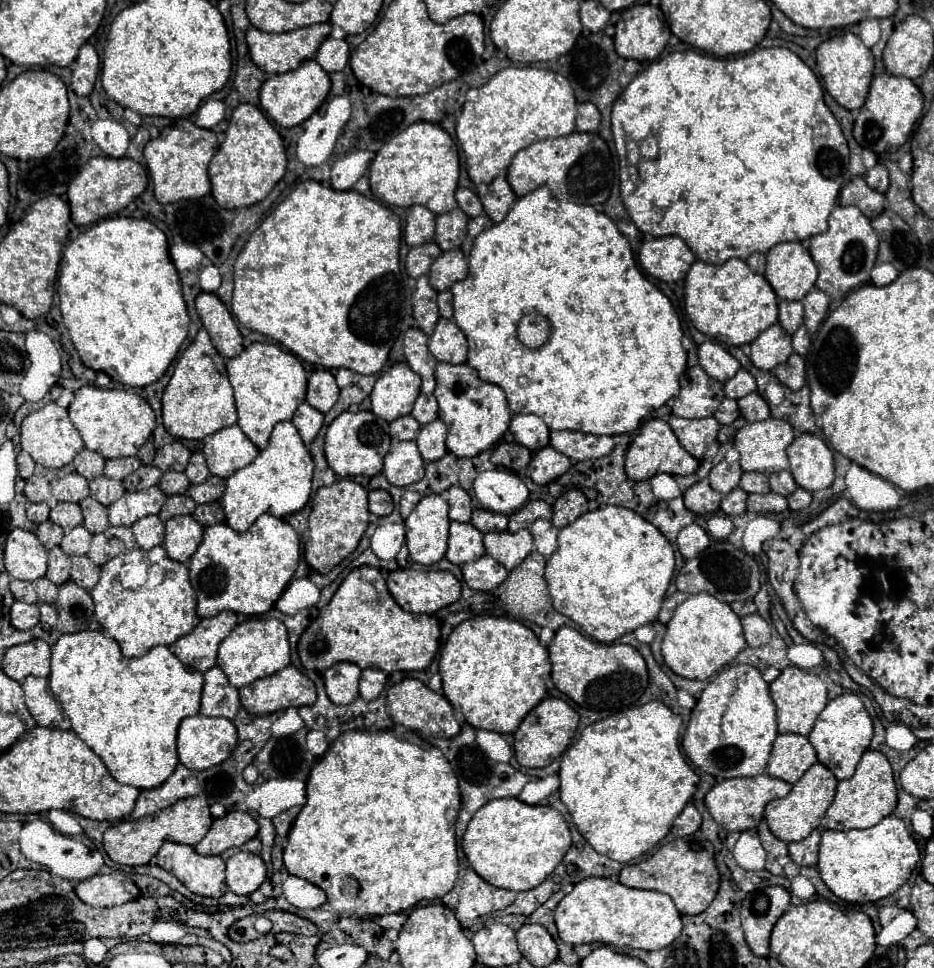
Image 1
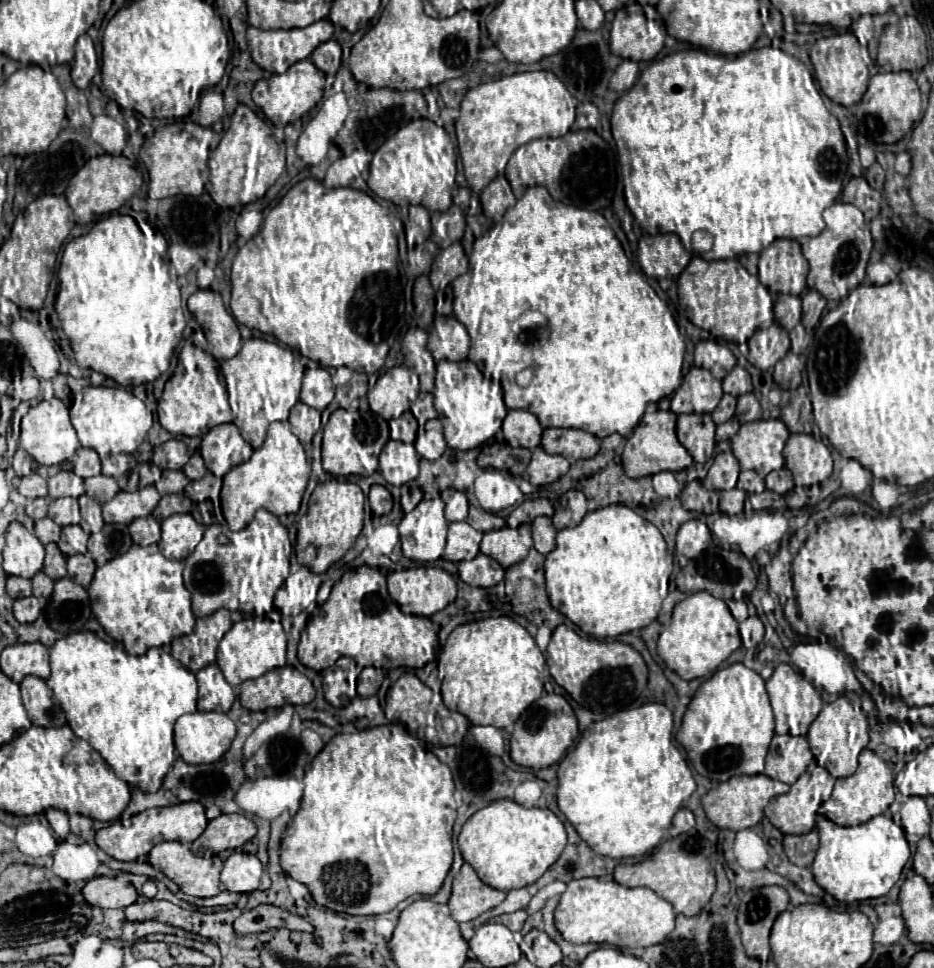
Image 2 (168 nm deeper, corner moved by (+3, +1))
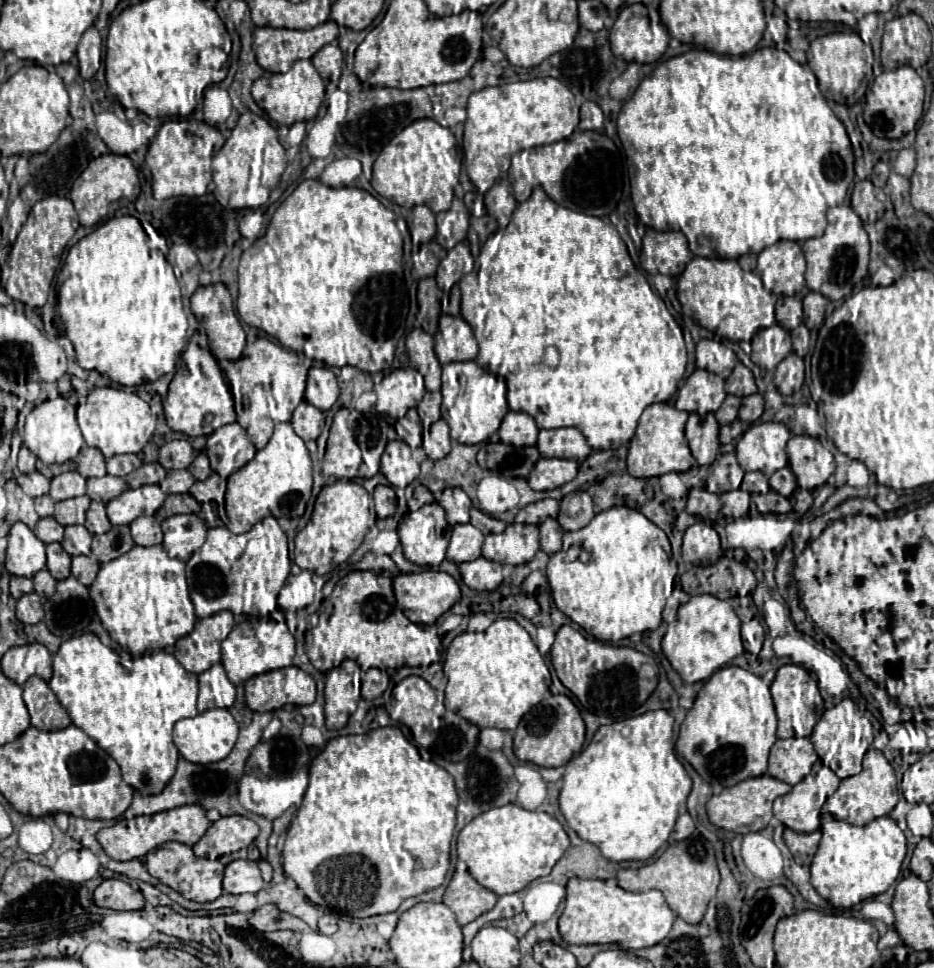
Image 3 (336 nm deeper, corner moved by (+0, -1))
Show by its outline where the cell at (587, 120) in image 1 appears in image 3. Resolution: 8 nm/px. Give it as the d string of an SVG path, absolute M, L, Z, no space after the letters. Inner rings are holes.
M585 102L581 106L579 130L603 130L603 112L595 102Z

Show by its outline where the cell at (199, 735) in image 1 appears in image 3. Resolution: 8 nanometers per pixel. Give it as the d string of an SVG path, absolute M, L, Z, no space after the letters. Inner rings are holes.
M211 708L197 714L195 718L179 720L173 728L173 742L185 760L197 764L209 764L223 760L233 750L237 742L237 734L239 734L239 724L231 716L231 712L227 708Z

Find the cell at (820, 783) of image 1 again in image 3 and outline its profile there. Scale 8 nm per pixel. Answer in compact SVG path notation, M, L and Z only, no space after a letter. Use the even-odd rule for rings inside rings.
M815 762L811 772L791 788L785 796L779 796L773 804L773 814L787 828L795 832L815 832L821 826L821 808L817 792L817 772L823 768L823 762ZM783 800L783 802L781 802Z

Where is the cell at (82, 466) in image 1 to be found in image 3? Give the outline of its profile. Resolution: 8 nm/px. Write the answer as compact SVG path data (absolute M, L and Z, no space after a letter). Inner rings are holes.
M83 446L81 452L77 454L77 472L83 478L91 478L91 476L105 476L105 458L99 450L91 448L91 446Z

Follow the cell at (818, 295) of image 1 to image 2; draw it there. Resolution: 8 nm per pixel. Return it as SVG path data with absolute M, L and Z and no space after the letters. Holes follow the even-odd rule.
M808 290L802 294L802 324L806 330L812 330L818 324L824 308L826 298L820 296L816 290Z

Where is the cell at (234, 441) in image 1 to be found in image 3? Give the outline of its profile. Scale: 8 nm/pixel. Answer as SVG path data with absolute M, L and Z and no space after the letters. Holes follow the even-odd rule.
M233 422L207 436L205 452L211 460L211 468L221 478L227 478L255 456L255 446L247 438L245 430Z

